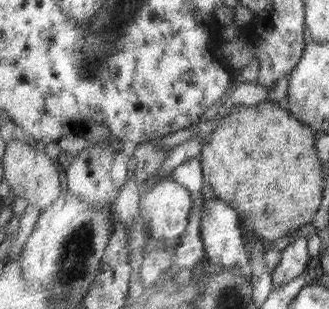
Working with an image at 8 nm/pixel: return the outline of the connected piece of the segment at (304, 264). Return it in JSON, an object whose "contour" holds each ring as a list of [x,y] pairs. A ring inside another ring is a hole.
{"contour":[[[297,236],[291,240],[289,246],[282,252],[282,257],[272,272],[272,281],[275,286],[282,286],[286,282],[301,276],[308,269],[309,236]]]}

